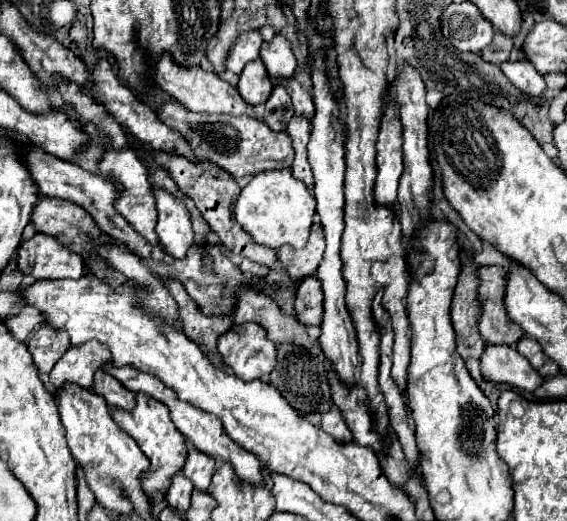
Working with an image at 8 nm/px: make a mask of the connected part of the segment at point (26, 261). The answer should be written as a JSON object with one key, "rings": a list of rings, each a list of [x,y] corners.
{"rings":[[[34,234],[18,248],[18,266],[36,280],[48,278],[82,278],[86,274],[84,256],[62,246],[48,234]]]}

